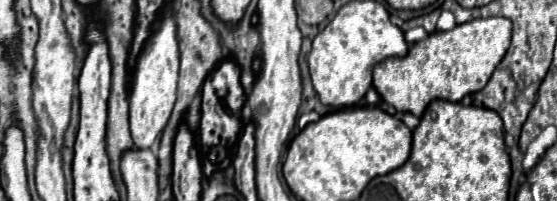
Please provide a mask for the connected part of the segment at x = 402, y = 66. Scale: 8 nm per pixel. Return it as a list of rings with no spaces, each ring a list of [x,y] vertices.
[[[491,16],[491,18],[475,18],[465,24],[457,24],[453,30],[447,32],[433,32],[425,40],[411,46],[409,54],[403,58],[387,58],[379,62],[373,68],[373,86],[379,92],[379,96],[395,106],[399,112],[411,112],[415,116],[421,116],[429,102],[433,100],[449,100],[449,102],[461,102],[463,96],[479,92],[489,82],[493,70],[503,60],[505,52],[511,44],[511,20],[503,16]]]

